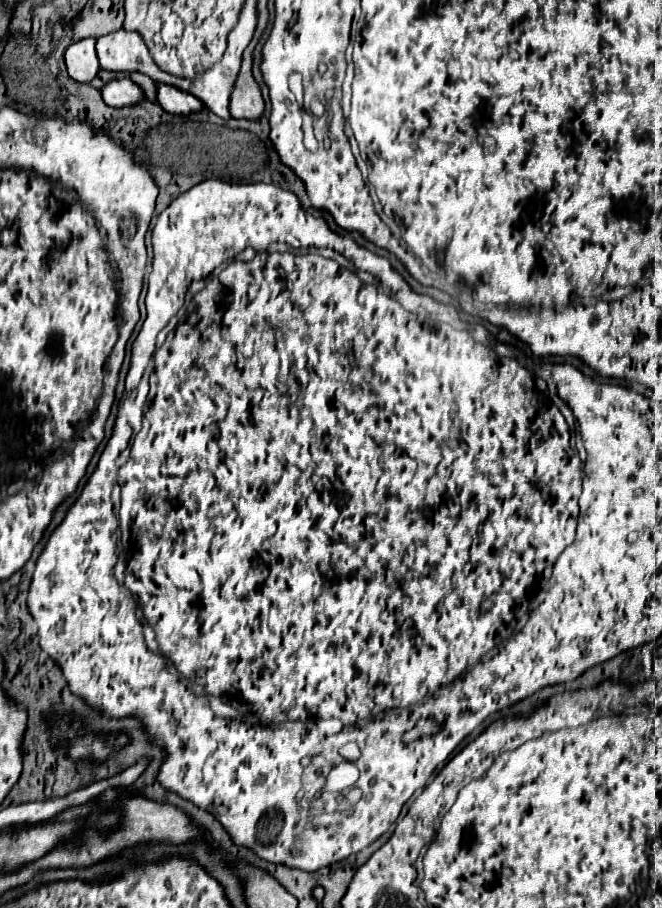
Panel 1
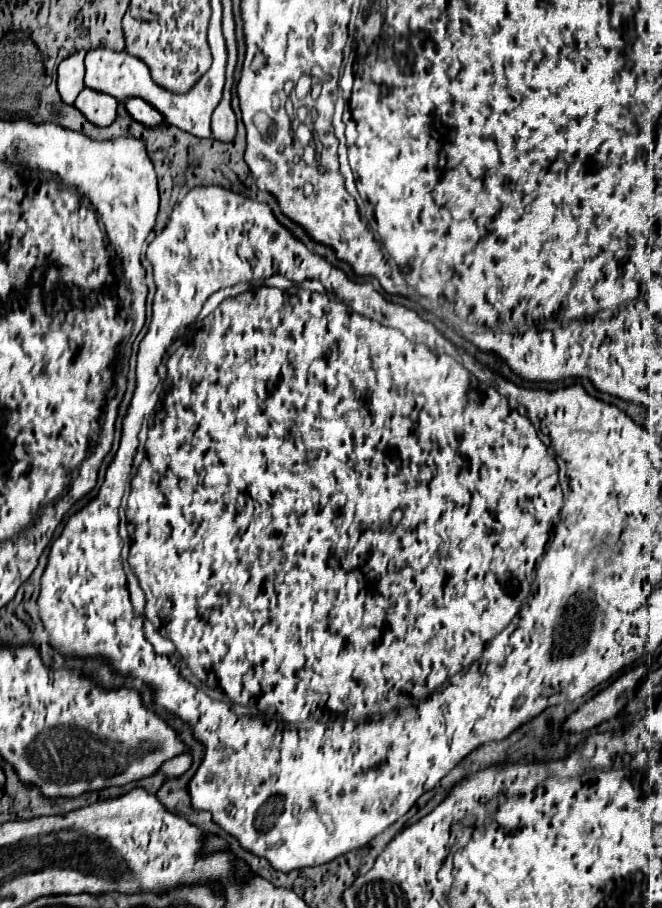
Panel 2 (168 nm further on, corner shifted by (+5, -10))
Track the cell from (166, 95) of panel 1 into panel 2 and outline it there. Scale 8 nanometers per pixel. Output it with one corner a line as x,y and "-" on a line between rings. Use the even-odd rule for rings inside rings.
142,98
124,100
124,108
130,114
130,118
144,126
158,126
160,122
164,122
164,118
160,118
160,114
156,114
156,110
152,110
152,106
148,106
148,102
144,102

